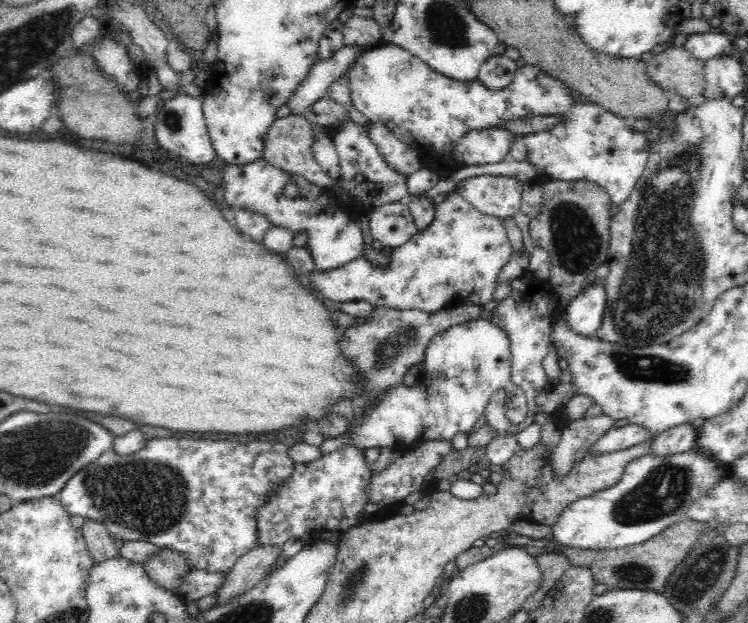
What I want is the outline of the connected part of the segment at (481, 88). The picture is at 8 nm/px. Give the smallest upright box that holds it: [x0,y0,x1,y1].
[347,44,575,157]

